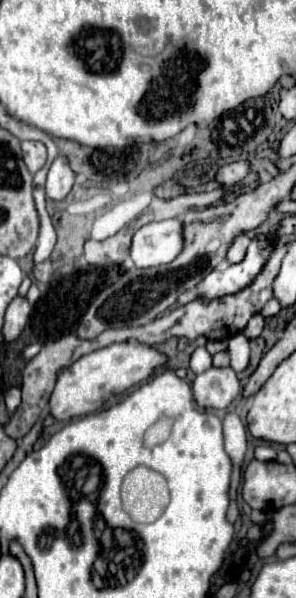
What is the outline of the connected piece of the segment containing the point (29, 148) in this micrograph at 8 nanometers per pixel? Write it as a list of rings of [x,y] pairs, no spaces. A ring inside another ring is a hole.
[[[21,142],[23,148],[23,158],[31,174],[41,170],[47,162],[47,148],[43,142]]]

